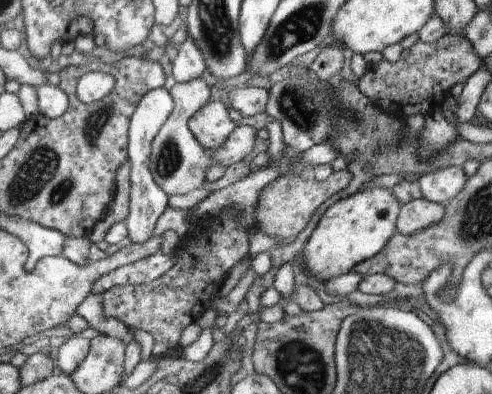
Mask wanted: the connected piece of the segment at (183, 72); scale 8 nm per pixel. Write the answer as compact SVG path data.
M188 36L176 48L177 56L172 62L171 74L176 83L189 83L198 80L206 72L205 56L195 39Z

